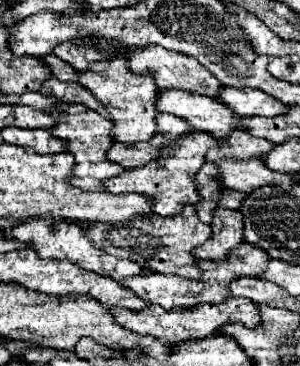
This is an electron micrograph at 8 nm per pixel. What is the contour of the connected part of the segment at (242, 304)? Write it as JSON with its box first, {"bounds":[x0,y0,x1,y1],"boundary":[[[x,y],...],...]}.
{"bounds":[108,298,260,344],"boundary":[[[226,298],[226,302],[220,302],[220,304],[198,304],[198,306],[174,308],[174,310],[164,310],[158,304],[150,304],[146,306],[146,310],[122,310],[122,308],[108,308],[108,310],[120,326],[142,336],[154,336],[164,344],[176,344],[176,342],[214,336],[218,328],[228,322],[242,322],[248,328],[254,328],[260,324],[258,306],[248,298]]]}

